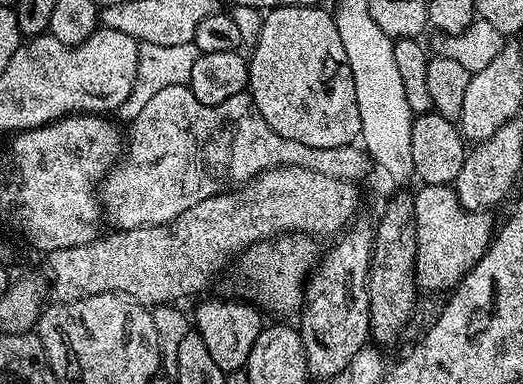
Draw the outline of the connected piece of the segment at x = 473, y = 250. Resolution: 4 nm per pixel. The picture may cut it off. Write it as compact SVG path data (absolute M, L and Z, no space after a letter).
M422 185L421 191L413 194L415 200L415 240L417 251L415 252L415 281L418 291L445 290L452 291L479 264L481 257L487 252L489 243L493 241L495 226L493 227L493 214L483 210L465 210L463 204L459 204L457 192L452 185L427 186Z

